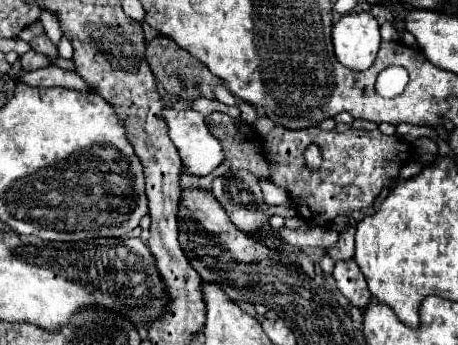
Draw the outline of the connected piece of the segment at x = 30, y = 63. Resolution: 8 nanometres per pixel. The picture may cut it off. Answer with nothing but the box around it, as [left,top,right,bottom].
[19,51,49,71]

